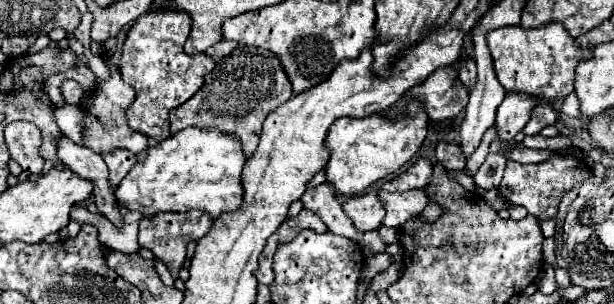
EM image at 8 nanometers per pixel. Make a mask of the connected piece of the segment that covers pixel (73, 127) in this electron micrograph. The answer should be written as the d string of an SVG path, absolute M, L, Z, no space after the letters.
M65 105L55 111L59 129L77 145L85 141L85 113L77 105Z

